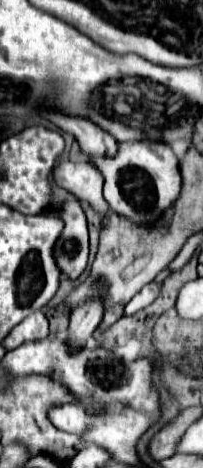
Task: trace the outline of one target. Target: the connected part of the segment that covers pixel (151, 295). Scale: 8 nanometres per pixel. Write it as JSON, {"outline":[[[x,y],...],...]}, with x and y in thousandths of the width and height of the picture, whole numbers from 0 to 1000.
{"outline":[[[768,600],[709,609],[709,613],[700,613],[700,618],[631,643],[611,669],[621,669],[621,673],[650,673],[650,669],[670,669],[670,665],[729,656],[729,652],[778,635],[788,618],[798,618],[798,605],[768,605]]]}

